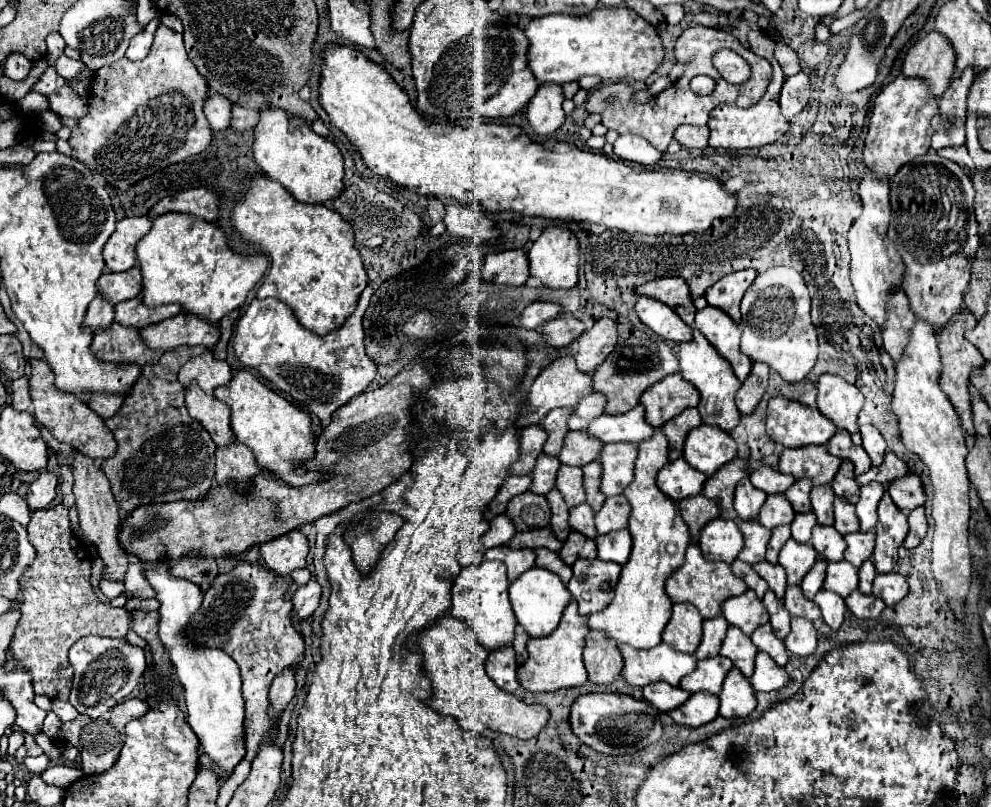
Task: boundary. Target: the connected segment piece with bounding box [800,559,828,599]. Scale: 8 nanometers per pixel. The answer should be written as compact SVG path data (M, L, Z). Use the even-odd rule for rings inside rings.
M818 559L818 561L812 565L812 569L806 573L806 577L802 579L800 587L802 587L806 599L814 599L814 595L822 589L824 579L826 579L826 565L828 565L828 563L826 563L824 559Z

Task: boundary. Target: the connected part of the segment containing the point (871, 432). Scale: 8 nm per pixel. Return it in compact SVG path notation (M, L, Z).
M862 425L860 433L862 433L862 441L864 441L862 447L870 455L872 465L880 465L884 459L884 453L886 453L884 437L880 435L880 431L874 425Z

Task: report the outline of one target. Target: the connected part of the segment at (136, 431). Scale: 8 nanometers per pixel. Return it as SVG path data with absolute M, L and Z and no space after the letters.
M180 347L164 353L156 365L146 365L142 379L126 395L126 403L114 417L106 419L106 427L114 433L118 449L102 461L102 471L124 513L152 503L178 499L198 501L204 499L214 485L216 445L208 431L188 415L184 389L176 379L180 367L204 351L204 347Z

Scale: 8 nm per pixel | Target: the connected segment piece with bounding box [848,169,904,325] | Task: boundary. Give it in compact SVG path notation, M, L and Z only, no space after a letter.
M866 169L858 187L858 195L862 199L862 215L858 221L854 221L848 233L848 247L852 257L850 279L854 285L854 295L856 295L858 307L866 315L870 315L878 325L884 325L884 297L888 295L888 289L892 285L900 285L900 277L904 273L900 255L896 255L892 241L888 241L886 237L886 229L890 223L888 191L890 191L888 183L878 179L870 169Z

